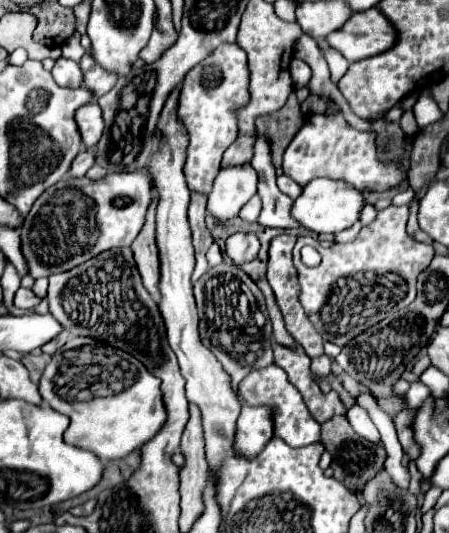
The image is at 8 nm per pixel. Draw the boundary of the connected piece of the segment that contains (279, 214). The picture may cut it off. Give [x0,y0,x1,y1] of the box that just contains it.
[251,139,295,229]

